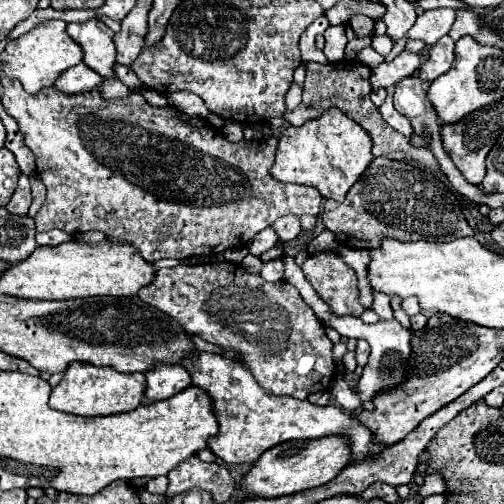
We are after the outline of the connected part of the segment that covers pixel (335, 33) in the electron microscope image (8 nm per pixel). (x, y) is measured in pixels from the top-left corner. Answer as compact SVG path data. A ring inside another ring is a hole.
M329 26L325 30L325 56L331 64L335 62L341 62L343 60L343 50L345 50L345 44L347 44L347 38L345 38L345 26Z

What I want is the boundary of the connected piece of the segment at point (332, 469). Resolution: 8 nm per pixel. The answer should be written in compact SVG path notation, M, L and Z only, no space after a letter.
M327 436L327 440L313 440L309 444L301 444L301 440L299 444L279 444L255 460L251 470L241 478L239 488L243 494L253 498L281 498L327 484L347 462L351 462L347 460L347 444L343 444L343 440L335 440L335 436Z

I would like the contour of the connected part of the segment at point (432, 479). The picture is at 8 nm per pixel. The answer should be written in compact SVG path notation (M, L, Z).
M433 472L425 478L423 486L419 486L419 494L443 494L445 492L445 478L441 472Z

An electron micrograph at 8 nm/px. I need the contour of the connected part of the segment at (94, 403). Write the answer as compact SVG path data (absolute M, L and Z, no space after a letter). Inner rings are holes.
M71 362L63 372L63 380L53 388L49 406L53 410L63 410L79 416L105 416L119 414L137 408L143 400L145 376L141 372L117 372L111 366L93 366Z

